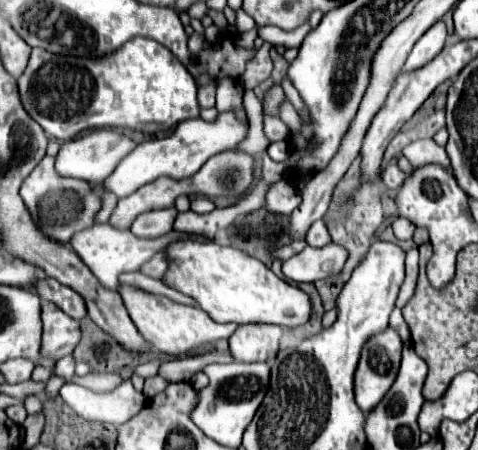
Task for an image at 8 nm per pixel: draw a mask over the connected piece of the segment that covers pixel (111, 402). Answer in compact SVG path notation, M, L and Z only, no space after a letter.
M124 380L110 392L92 392L76 384L64 384L60 396L68 408L90 422L110 422L120 426L142 410L142 406L134 406L134 386L130 380Z

